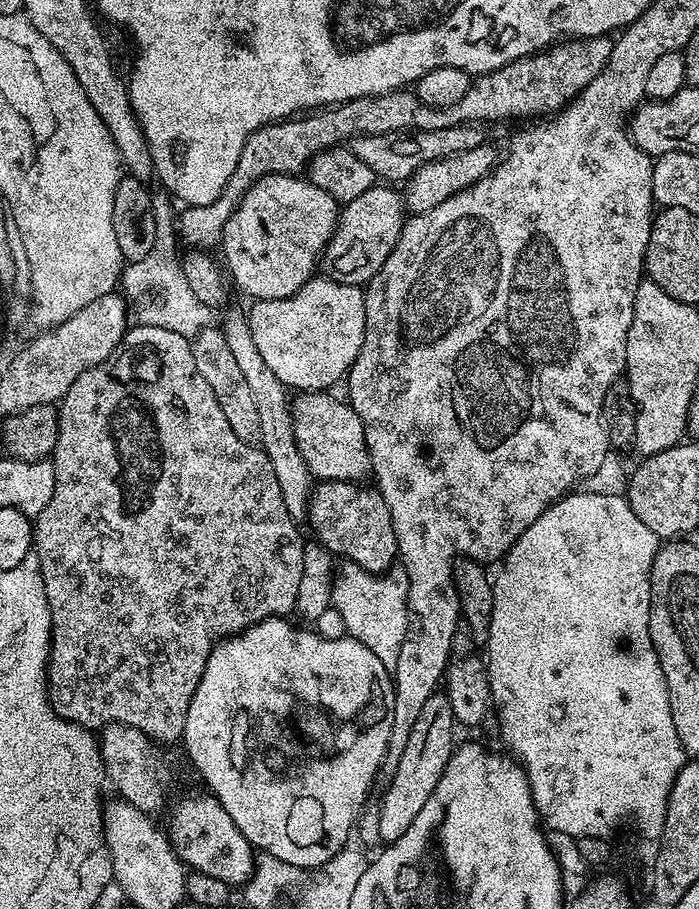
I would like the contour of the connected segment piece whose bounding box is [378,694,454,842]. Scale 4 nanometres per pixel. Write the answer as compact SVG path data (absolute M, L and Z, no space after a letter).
M437 694L422 706L422 714L418 714L418 722L414 722L414 730L410 730L410 738L406 741L406 750L402 750L402 759L398 761L398 770L387 781L388 790L378 809L378 825L384 842L397 840L418 818L418 810L426 806L426 802L434 794L434 786L438 786L438 778L446 770L446 766L454 751L452 744L452 728L454 721L447 695Z

